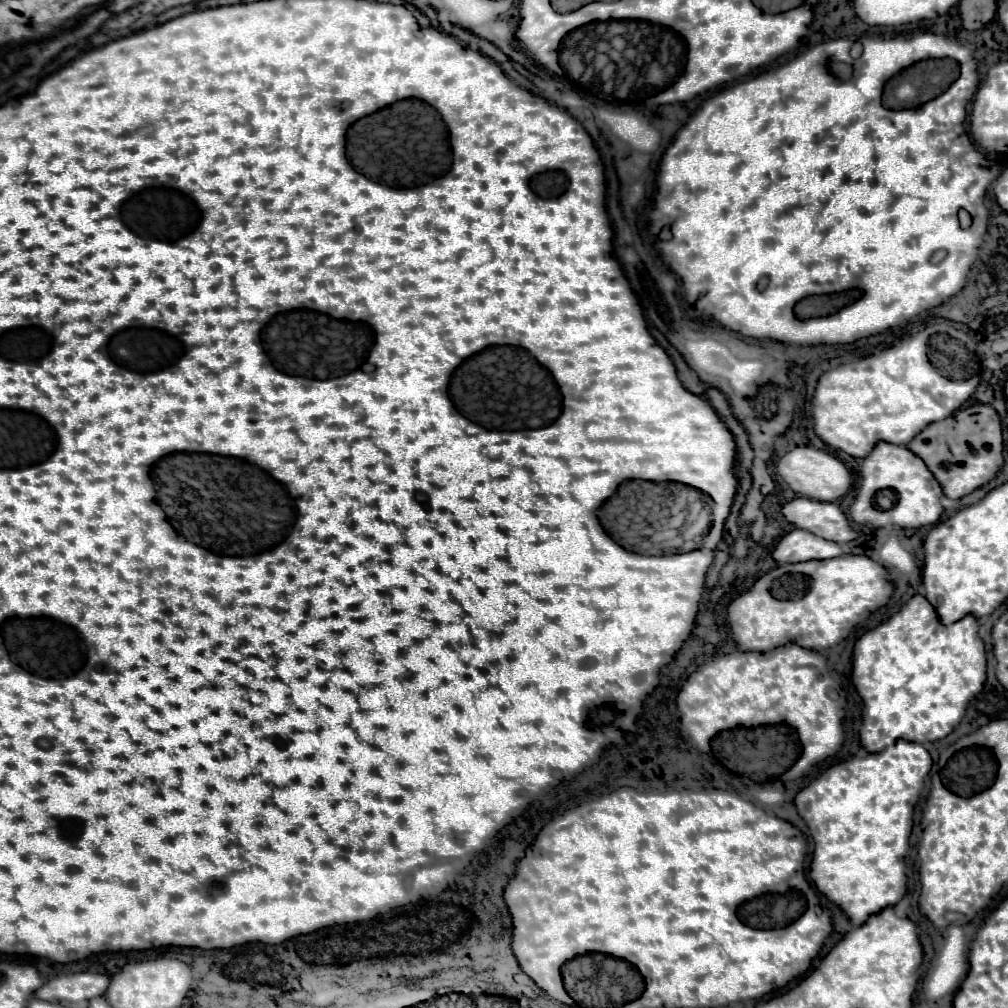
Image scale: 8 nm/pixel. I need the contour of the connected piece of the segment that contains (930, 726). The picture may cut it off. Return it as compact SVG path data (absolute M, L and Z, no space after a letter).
M913 596L895 616L855 642L851 678L863 700L859 740L867 752L881 752L897 740L917 744L941 740L959 724L969 700L985 682L985 646L977 638L977 620L965 616L961 622L943 626L937 620L935 608L923 596Z

